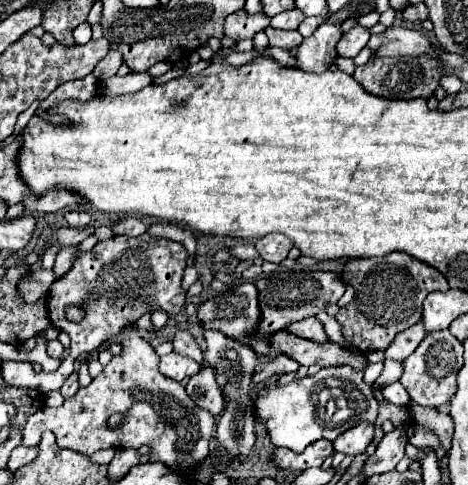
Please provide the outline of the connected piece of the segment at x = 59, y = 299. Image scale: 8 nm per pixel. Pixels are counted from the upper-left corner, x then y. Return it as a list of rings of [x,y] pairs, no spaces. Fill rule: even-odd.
[[[113,236],[97,242],[95,248],[75,260],[71,270],[55,280],[47,294],[47,312],[55,328],[63,330],[71,338],[71,358],[107,348],[109,342],[139,316],[155,310],[163,310],[169,316],[181,312],[185,304],[185,292],[181,290],[181,278],[185,270],[187,250],[181,242],[167,238],[141,236]],[[67,306],[83,310],[81,322],[71,322],[65,316]]]

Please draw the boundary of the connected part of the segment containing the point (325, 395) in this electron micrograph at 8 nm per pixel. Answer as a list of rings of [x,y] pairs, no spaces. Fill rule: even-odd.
[[[347,366],[323,368],[315,376],[305,376],[285,386],[265,386],[257,392],[255,410],[255,416],[265,422],[271,442],[295,452],[303,452],[305,446],[321,438],[335,440],[359,422],[375,424],[379,418],[379,404],[373,398],[373,388],[363,382],[361,372],[353,372]]]

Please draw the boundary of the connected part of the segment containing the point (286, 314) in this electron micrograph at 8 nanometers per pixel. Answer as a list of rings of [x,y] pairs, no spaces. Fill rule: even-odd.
[[[281,270],[281,272],[259,278],[255,286],[259,290],[259,306],[263,314],[259,334],[273,334],[283,330],[283,326],[289,326],[291,322],[297,322],[307,316],[317,316],[327,306],[335,304],[345,292],[345,284],[335,272],[319,272],[319,270],[317,272]]]

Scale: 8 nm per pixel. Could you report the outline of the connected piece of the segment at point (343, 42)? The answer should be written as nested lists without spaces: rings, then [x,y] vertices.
[[[353,26],[349,32],[343,34],[343,38],[339,40],[337,44],[337,52],[339,56],[345,56],[345,58],[355,58],[369,42],[369,30],[363,28],[363,26]]]

